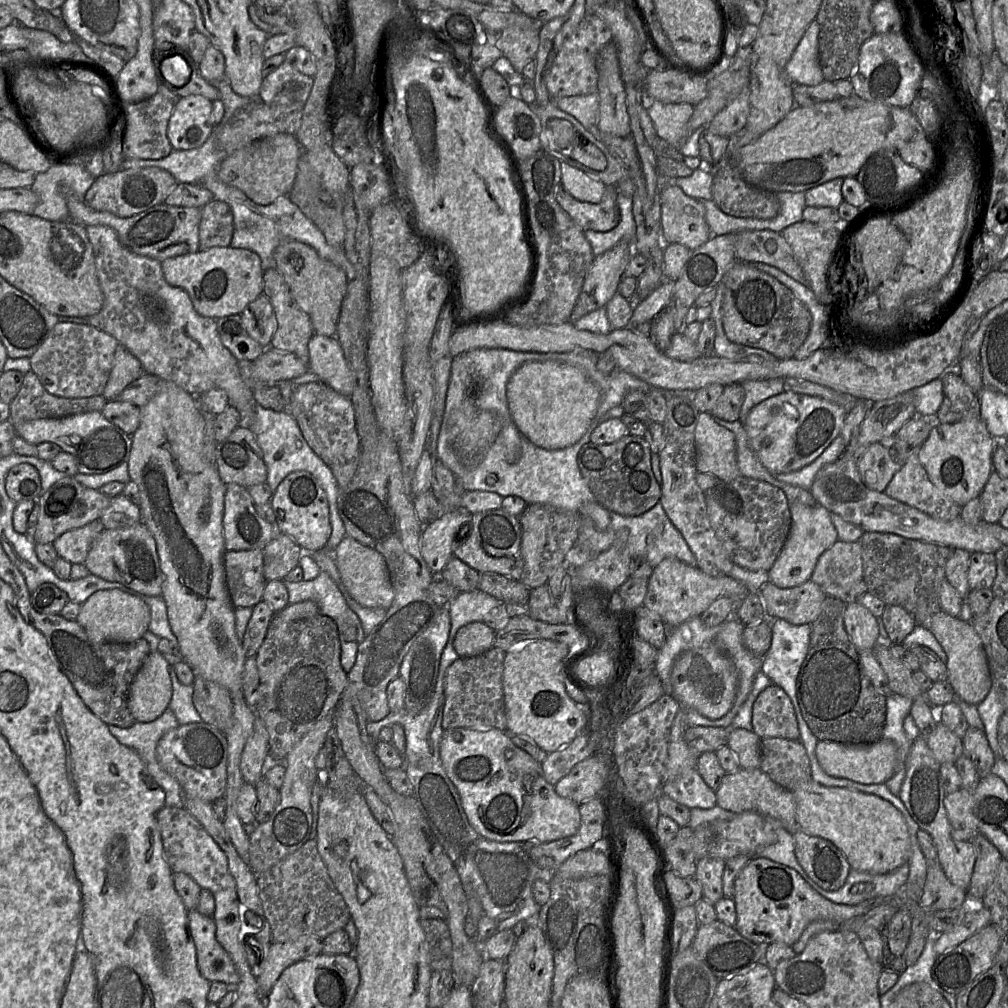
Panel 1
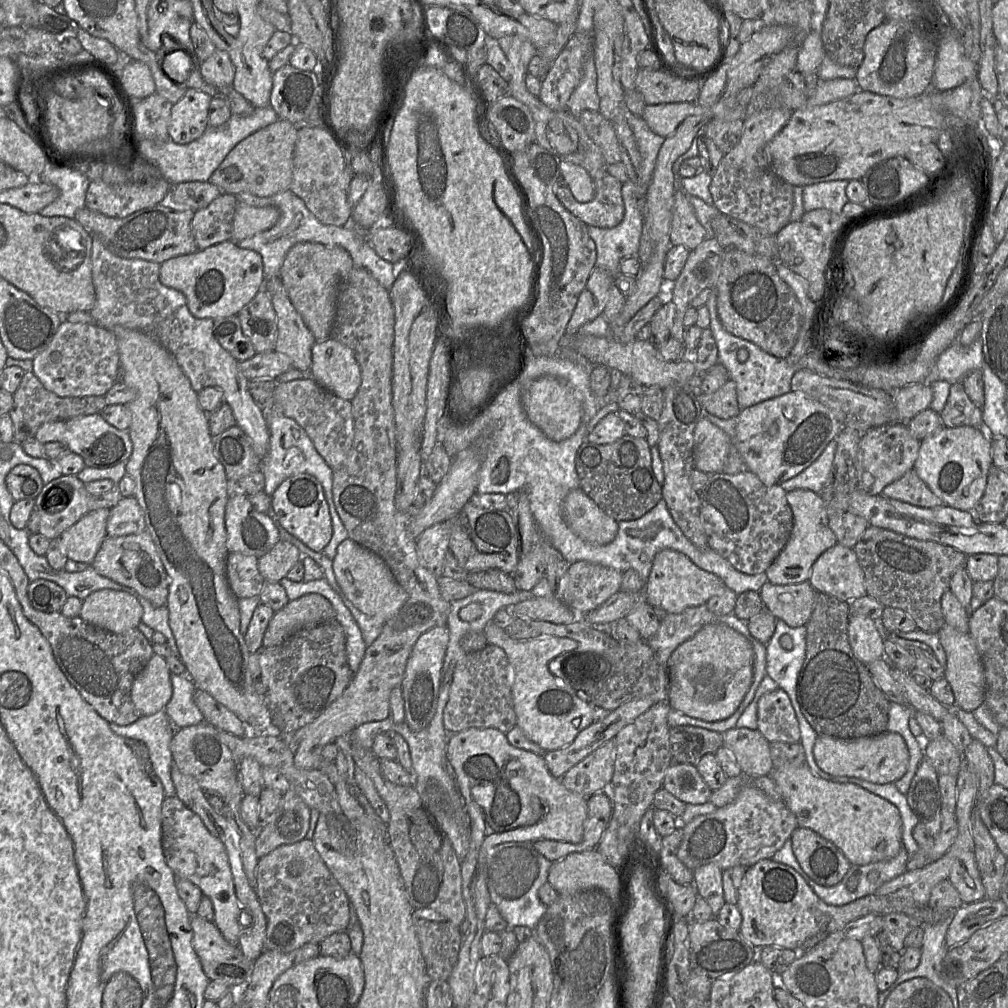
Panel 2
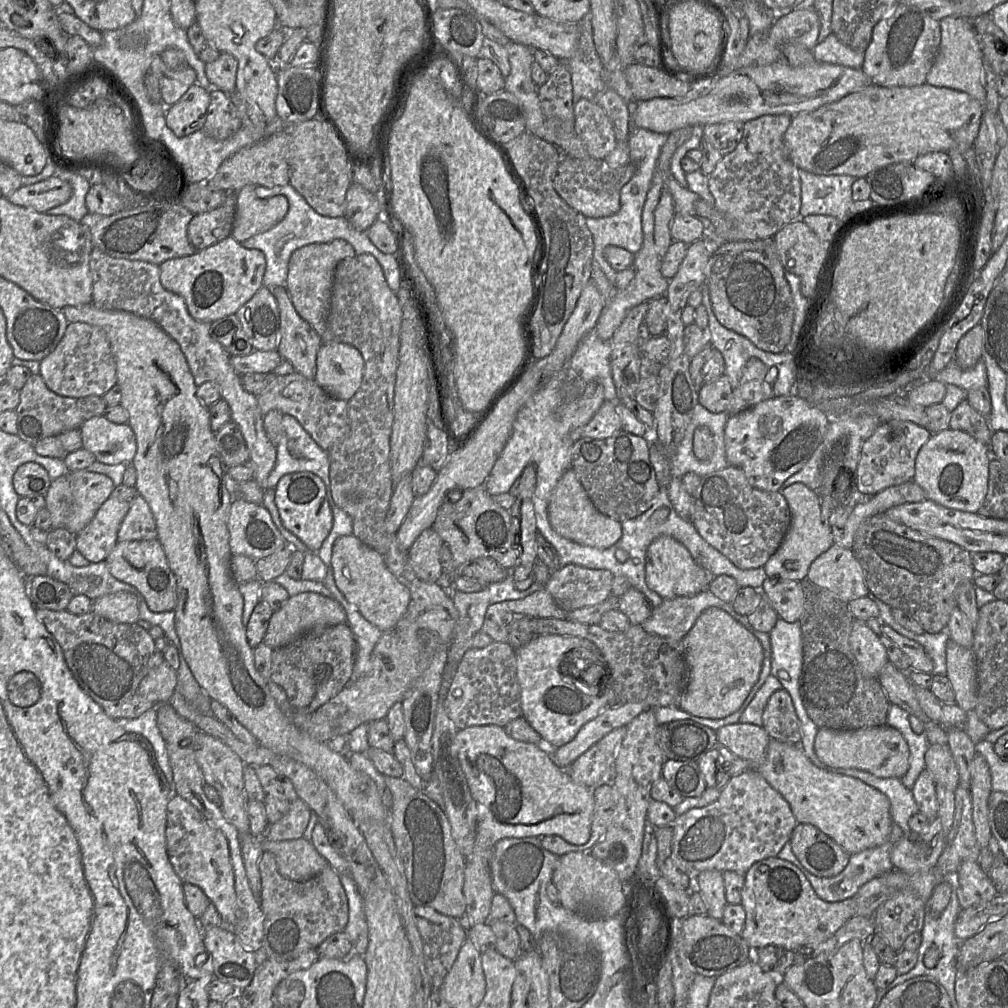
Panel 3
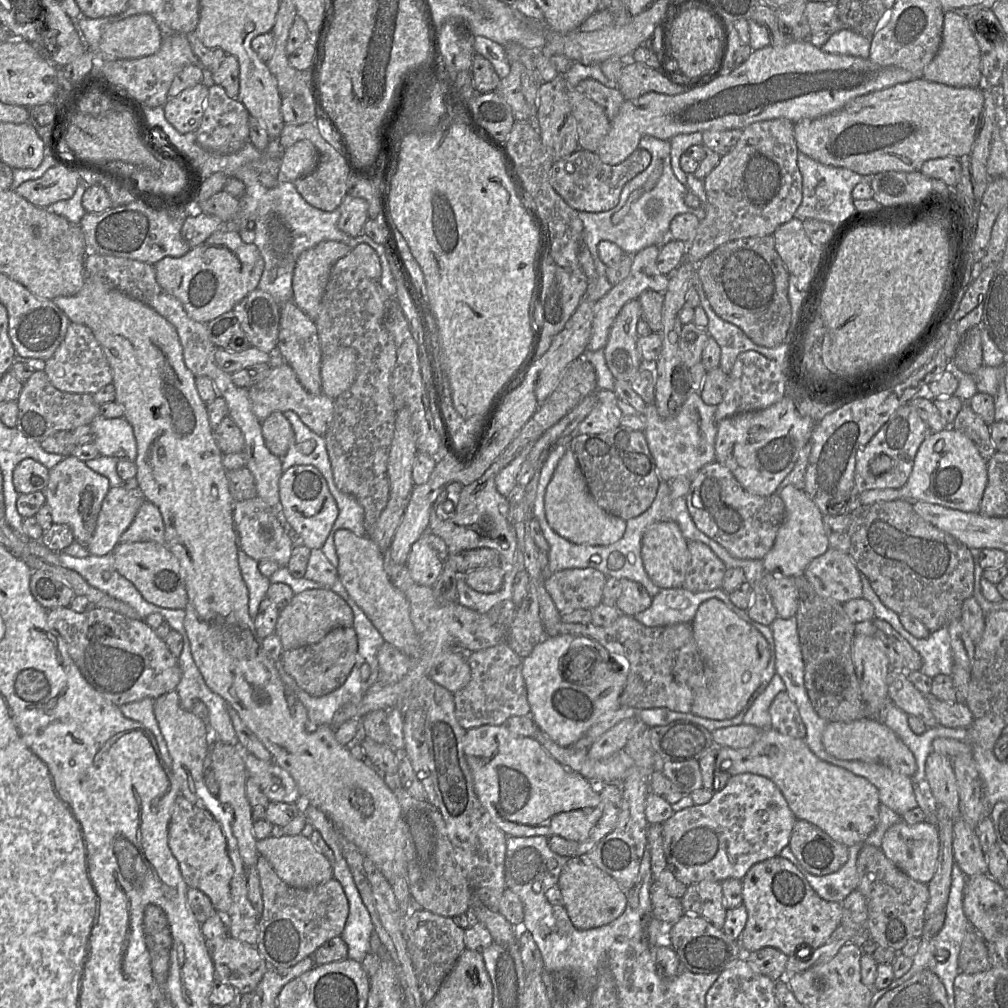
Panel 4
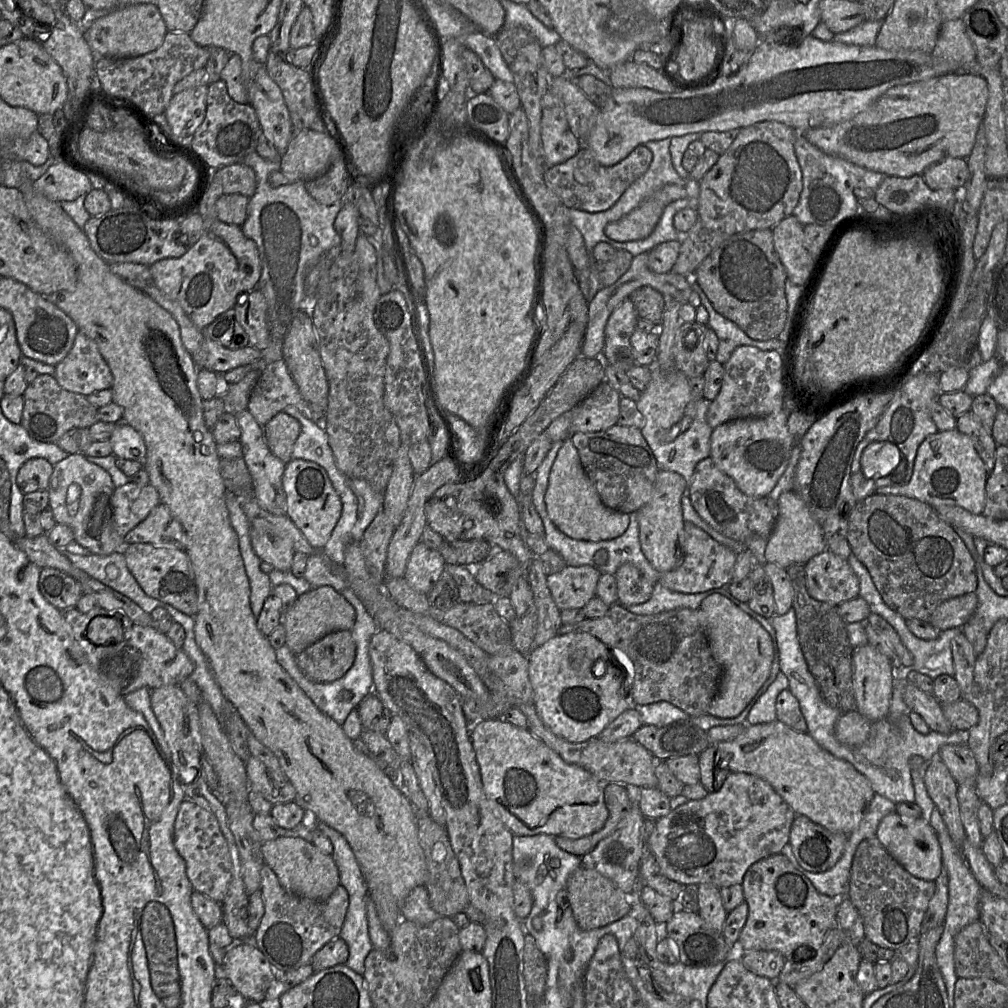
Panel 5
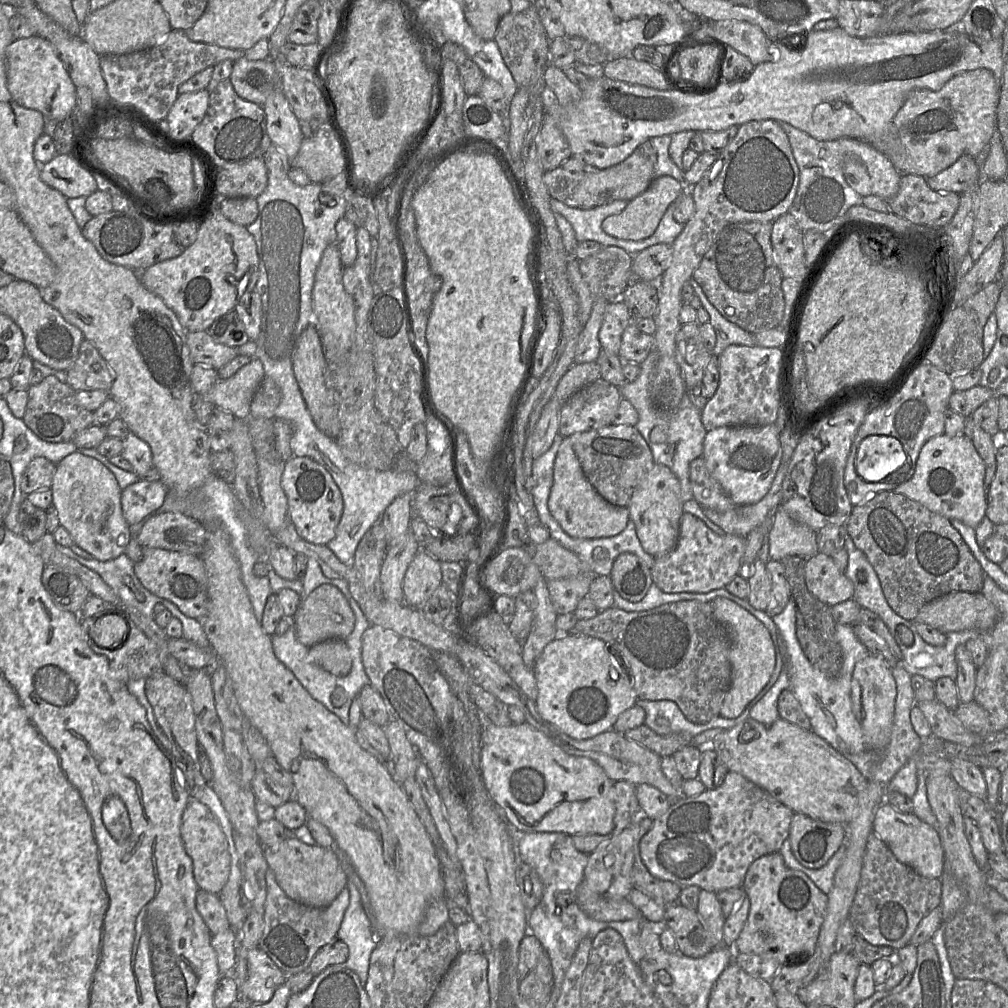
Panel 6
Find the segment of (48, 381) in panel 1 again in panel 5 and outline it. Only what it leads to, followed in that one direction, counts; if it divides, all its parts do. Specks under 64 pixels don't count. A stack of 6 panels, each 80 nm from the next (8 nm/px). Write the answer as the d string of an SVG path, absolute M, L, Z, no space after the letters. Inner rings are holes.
M81 330L78 331L69 353L55 365L53 376L63 389L85 396L103 389L112 389L113 386L112 371L103 358L98 345Z

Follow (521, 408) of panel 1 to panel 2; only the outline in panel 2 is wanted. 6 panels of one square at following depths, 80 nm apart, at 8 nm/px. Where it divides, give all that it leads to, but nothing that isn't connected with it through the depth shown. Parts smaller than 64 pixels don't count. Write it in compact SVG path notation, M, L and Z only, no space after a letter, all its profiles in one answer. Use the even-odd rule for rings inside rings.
M541 377L525 383L522 386L521 403L528 419L553 441L559 442L571 437L581 424L580 401L571 389L555 378Z

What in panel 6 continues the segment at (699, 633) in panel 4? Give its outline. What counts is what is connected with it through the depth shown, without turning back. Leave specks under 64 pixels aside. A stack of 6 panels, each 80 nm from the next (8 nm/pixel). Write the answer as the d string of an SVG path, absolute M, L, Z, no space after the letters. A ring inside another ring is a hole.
M716 597L710 603L715 619L724 626L730 638L731 684L719 715L736 718L770 680L776 664L776 652L768 628L746 609L725 597Z

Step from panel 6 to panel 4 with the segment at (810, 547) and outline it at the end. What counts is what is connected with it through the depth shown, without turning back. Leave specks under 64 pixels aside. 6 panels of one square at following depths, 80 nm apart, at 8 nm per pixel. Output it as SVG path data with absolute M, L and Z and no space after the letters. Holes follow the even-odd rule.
M788 485L782 489L780 497L785 505L785 516L772 548L763 558L763 565L766 572L796 577L804 574L808 564L828 550L829 535L821 511L804 489Z

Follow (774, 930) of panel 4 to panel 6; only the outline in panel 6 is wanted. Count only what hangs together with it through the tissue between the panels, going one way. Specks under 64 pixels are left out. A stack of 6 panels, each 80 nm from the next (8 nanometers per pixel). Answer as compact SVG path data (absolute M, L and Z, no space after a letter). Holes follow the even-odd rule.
M779 852L763 855L760 858L753 861L746 872L742 884L742 889L744 891L745 896L750 901L750 909L745 925L734 944L734 952L744 953L744 954L754 954L754 955L759 955L761 957L772 958L776 960L781 966L786 964L786 962L787 965L791 967L802 966L800 965L799 959L808 959L809 956L814 953L819 931L826 914L826 909L828 904L827 894L823 893L804 873L789 868L785 864L784 858Z

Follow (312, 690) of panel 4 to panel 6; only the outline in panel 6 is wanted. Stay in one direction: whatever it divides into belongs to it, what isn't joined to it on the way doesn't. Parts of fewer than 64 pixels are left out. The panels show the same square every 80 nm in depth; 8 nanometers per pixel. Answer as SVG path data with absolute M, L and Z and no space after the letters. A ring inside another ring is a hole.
M327 640L309 647L311 660L336 677L344 677L352 668L350 650L344 640Z

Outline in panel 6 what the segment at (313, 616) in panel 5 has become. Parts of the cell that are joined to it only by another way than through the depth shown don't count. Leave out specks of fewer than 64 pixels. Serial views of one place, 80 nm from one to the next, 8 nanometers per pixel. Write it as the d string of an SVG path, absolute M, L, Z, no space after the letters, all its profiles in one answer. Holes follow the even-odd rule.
M321 584L303 599L293 615L297 639L307 647L327 641L345 640L353 631L354 612L343 593L332 584Z

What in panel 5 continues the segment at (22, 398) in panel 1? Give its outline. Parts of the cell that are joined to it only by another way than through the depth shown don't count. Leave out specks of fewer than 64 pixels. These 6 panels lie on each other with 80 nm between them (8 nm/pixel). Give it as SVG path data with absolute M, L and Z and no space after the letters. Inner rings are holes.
M39 374L23 393L24 405L20 424L29 436L43 443L56 443L67 431L89 428L99 420L98 409L85 395L63 389L53 375Z

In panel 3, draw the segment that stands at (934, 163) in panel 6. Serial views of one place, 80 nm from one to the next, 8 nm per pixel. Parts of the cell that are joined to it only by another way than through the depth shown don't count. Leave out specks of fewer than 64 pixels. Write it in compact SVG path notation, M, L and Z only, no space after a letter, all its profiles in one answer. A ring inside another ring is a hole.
M924 83L912 87L871 84L817 110L792 117L784 134L787 155L795 166L815 175L867 177L871 172L896 163L913 163L920 155L949 150L965 152L973 147L980 129L983 106L966 92Z

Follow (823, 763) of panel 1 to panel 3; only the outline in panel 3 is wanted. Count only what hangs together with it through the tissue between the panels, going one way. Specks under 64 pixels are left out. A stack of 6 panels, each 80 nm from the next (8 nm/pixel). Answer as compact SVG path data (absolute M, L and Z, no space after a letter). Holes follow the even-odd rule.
M887 725L854 731L821 728L815 737L814 750L820 761L830 768L855 768L879 778L901 779L910 765L906 740L899 730Z

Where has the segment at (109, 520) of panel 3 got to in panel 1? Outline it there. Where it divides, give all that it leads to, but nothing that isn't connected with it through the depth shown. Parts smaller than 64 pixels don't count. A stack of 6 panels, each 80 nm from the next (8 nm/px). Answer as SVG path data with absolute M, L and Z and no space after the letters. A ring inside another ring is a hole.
M94 520L81 528L63 533L51 544L66 561L83 564L94 539L103 529L100 520Z

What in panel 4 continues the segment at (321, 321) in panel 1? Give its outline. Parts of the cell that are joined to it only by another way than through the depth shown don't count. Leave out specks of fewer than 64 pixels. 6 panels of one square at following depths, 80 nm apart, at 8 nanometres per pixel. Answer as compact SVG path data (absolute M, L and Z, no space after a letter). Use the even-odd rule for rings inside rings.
M321 241L298 257L292 278L292 300L314 322L332 266L350 251L342 242Z

